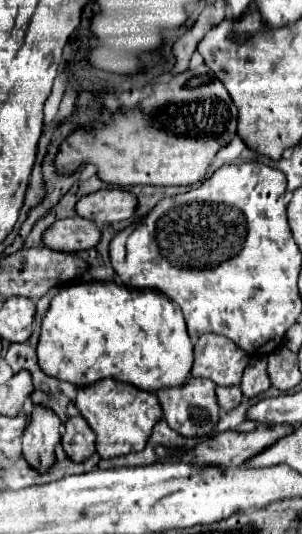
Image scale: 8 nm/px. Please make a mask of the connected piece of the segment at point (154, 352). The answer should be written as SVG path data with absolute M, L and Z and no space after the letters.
M90 281L90 283L70 283L64 285L60 289L60 293L52 299L50 309L46 313L46 317L42 319L42 327L40 327L40 339L38 339L38 365L42 367L44 373L68 381L72 385L90 385L94 381L100 381L102 377L118 377L118 381L130 381L132 385L138 385L140 389L150 389L152 393L156 393L158 389L168 389L168 387L178 387L186 383L186 377L190 375L192 369L192 341L188 337L186 325L184 325L184 317L182 311L178 309L178 305L174 305L174 301L170 301L166 295L162 295L160 291L154 289L134 289L128 285L118 285L118 283L100 283L100 281Z

